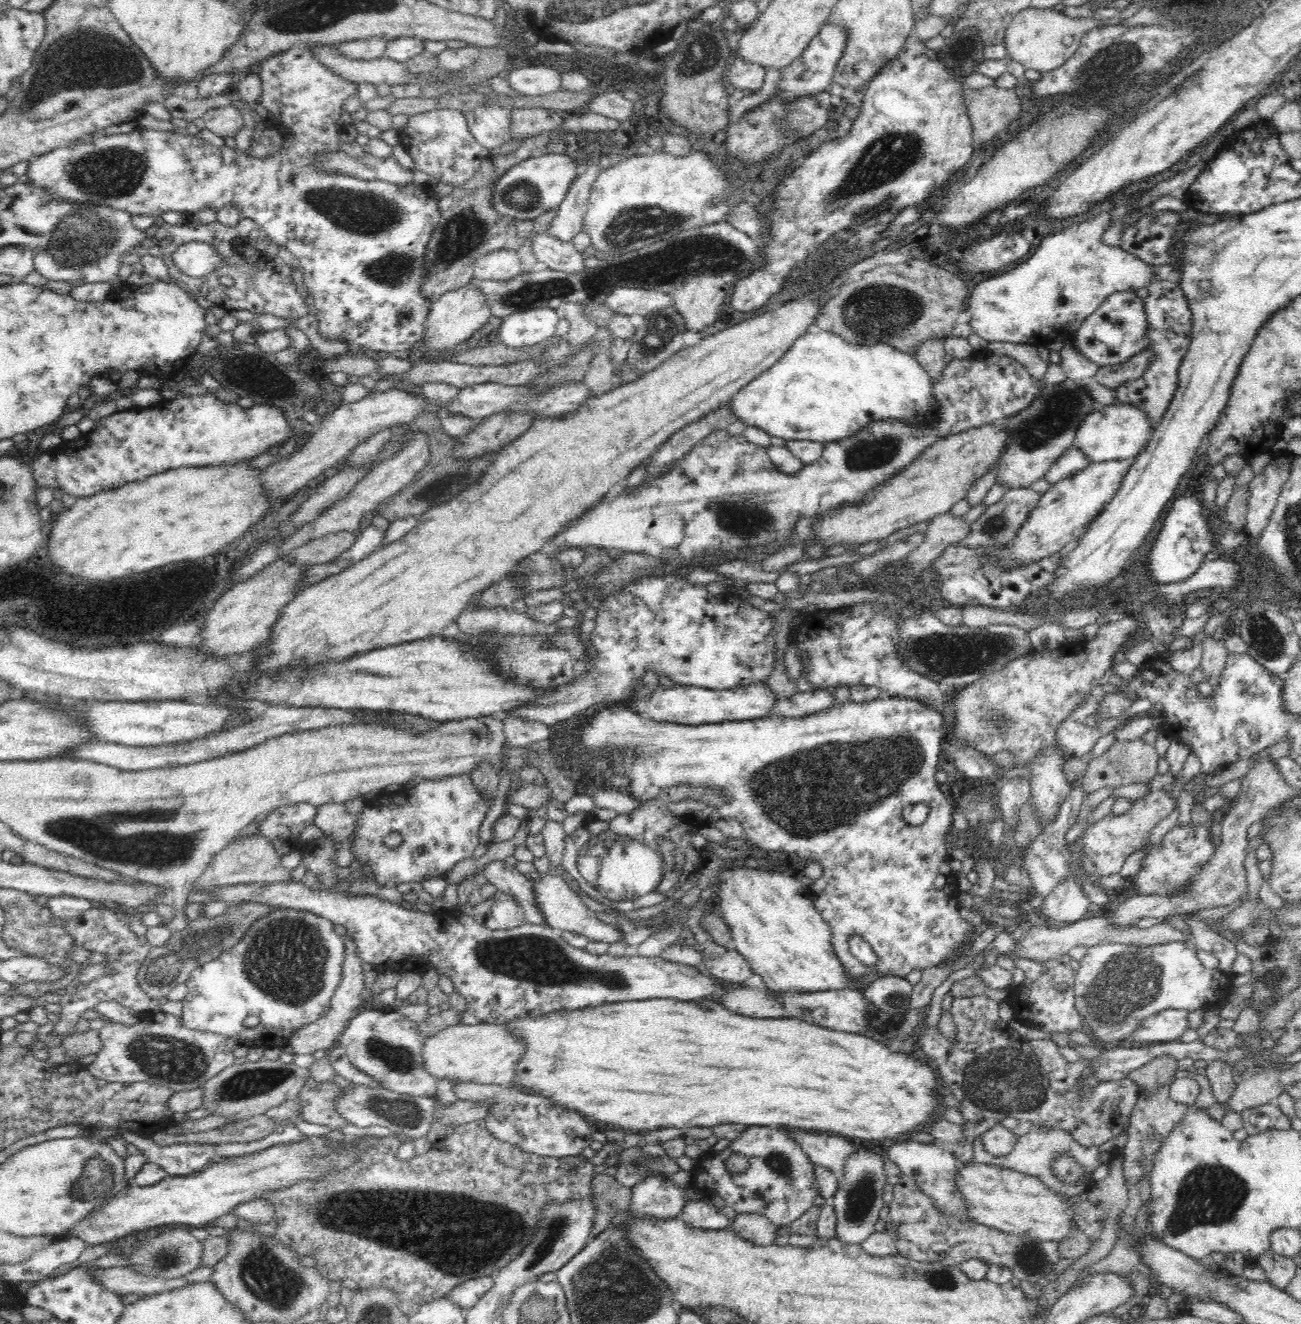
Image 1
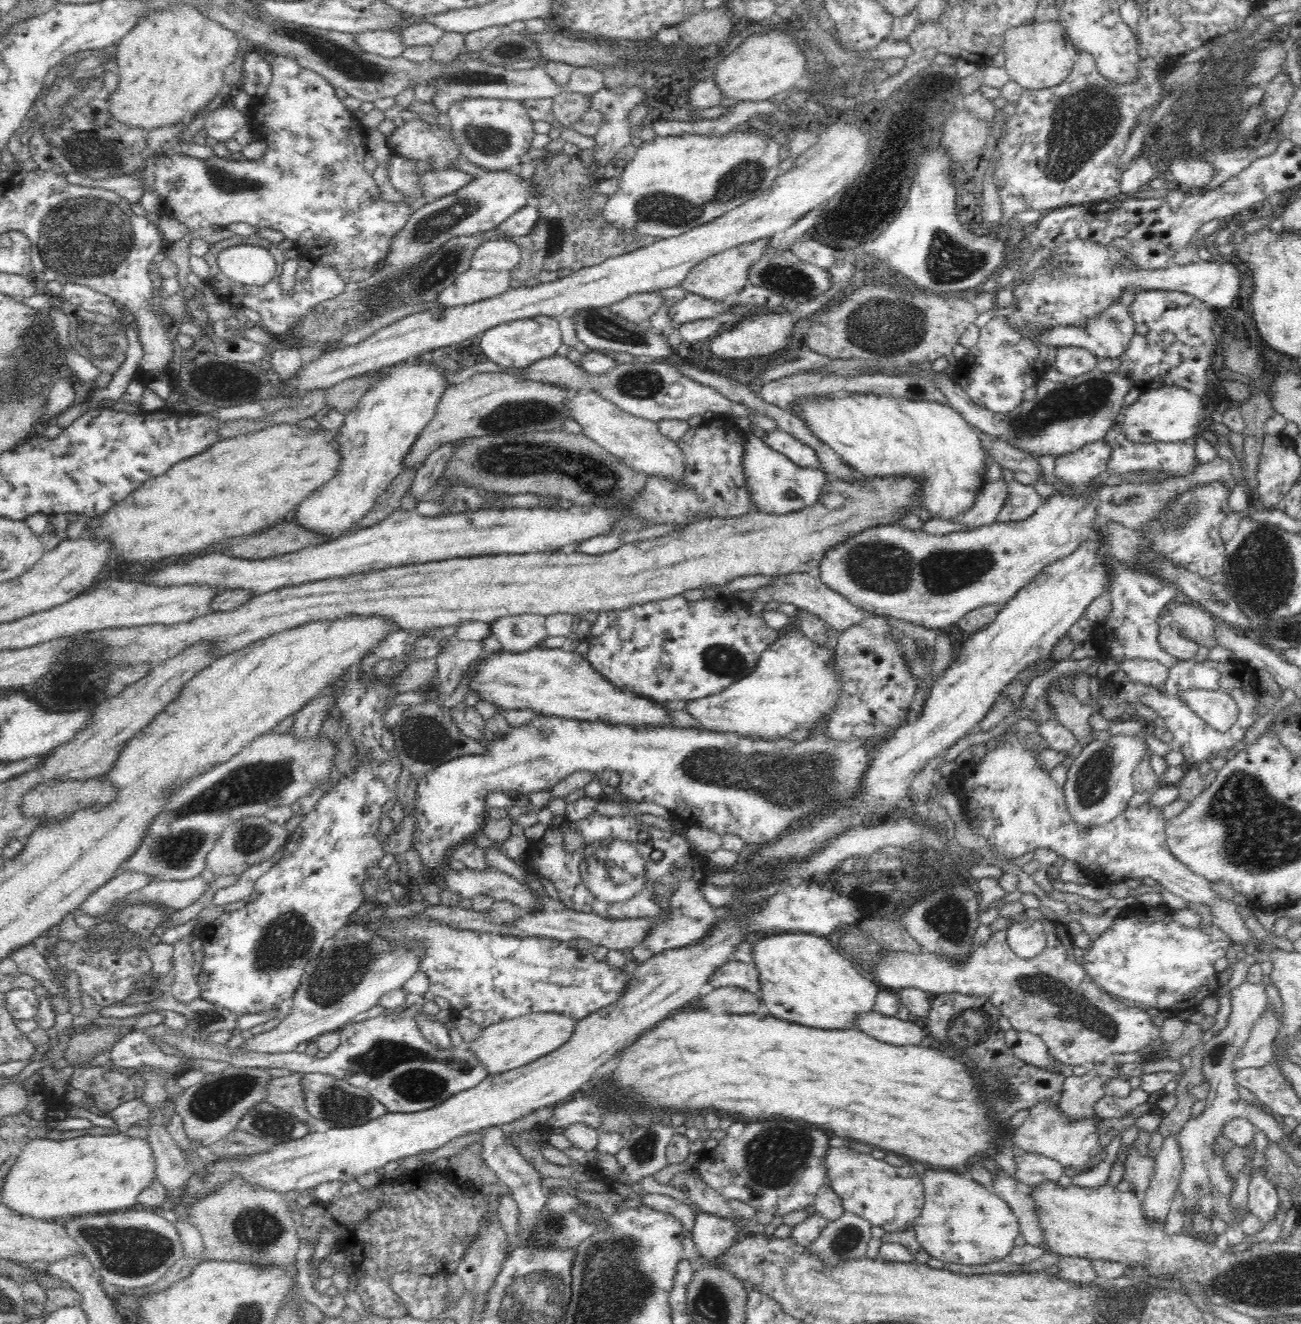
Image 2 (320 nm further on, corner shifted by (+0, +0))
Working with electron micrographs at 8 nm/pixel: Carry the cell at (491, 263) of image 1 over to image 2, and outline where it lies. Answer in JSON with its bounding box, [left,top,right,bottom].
[471,238,520,270]

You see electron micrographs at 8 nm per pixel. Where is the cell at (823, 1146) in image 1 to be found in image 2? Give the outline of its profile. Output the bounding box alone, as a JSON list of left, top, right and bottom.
[824,1146,924,1232]

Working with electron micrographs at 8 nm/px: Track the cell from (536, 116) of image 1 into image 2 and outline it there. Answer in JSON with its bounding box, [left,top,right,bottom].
[552,90,591,127]

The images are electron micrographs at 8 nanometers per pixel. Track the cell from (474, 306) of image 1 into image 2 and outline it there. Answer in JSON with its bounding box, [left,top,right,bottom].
[437,267,512,307]

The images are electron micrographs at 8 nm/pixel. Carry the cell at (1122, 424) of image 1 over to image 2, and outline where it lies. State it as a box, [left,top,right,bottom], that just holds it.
[1120,386,1204,443]

